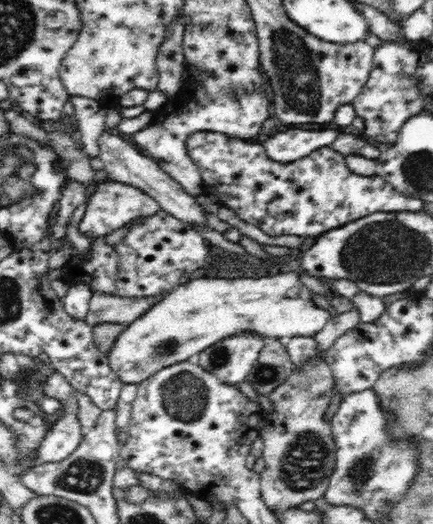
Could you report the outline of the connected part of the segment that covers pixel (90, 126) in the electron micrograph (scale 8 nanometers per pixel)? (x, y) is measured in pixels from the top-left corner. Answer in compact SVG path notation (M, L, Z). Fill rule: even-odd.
M71 96L69 101L74 104L74 115L78 120L78 128L82 132L81 142L84 153L89 157L99 157L98 138L106 130L105 117L108 105L99 100L82 96Z

